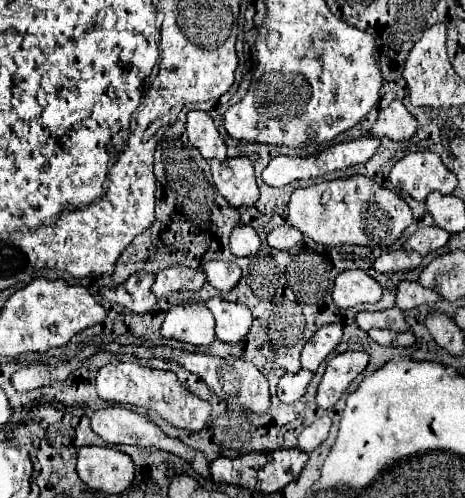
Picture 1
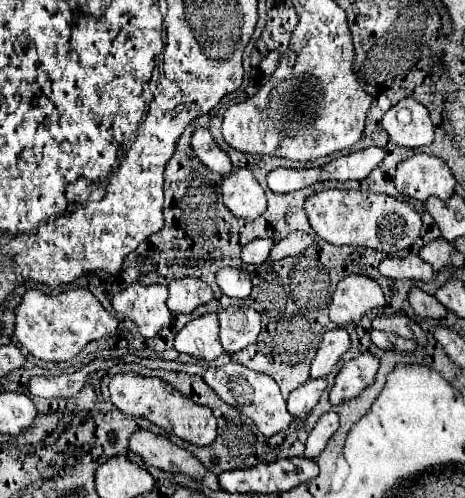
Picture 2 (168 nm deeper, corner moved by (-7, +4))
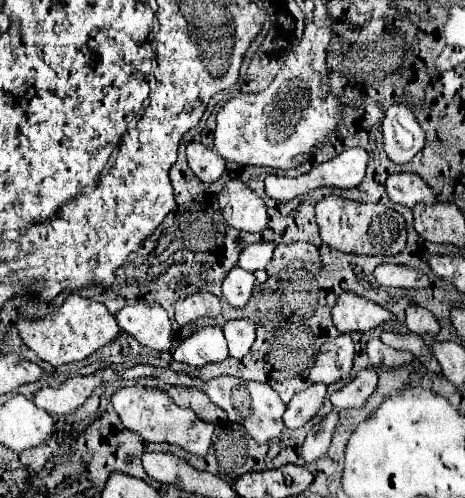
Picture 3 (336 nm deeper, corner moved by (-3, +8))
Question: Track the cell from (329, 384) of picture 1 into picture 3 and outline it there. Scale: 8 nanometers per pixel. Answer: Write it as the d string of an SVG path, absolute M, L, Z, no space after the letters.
M364 368L342 390L334 392L330 396L330 402L338 412L348 408L362 408L366 400L376 392L376 384L378 384L376 372L372 368Z

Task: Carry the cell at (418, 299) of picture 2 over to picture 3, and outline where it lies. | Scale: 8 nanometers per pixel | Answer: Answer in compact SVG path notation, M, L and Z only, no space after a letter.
M410 306L406 310L406 320L404 322L406 322L410 332L420 334L420 336L424 336L424 334L436 336L440 332L440 326L438 326L436 318L432 316L432 312L428 312L428 310L420 308L420 306Z

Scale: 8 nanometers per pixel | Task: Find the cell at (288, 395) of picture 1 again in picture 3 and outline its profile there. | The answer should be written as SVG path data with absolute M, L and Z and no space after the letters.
M312 384L310 388L298 392L290 400L290 404L284 412L284 426L290 428L290 430L302 428L324 406L324 396L326 396L326 386L324 384Z

